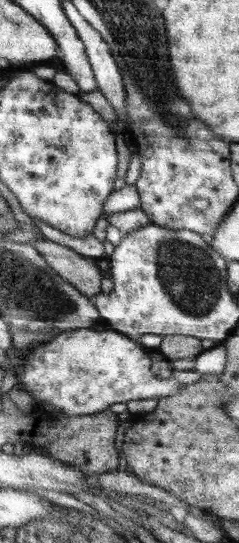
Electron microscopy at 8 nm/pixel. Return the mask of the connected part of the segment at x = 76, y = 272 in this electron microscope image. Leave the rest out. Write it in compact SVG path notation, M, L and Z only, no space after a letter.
M44 238L31 241L31 245L36 246L54 272L77 287L82 294L92 299L102 292L100 280L106 274L101 271L96 260L84 257L67 246Z

